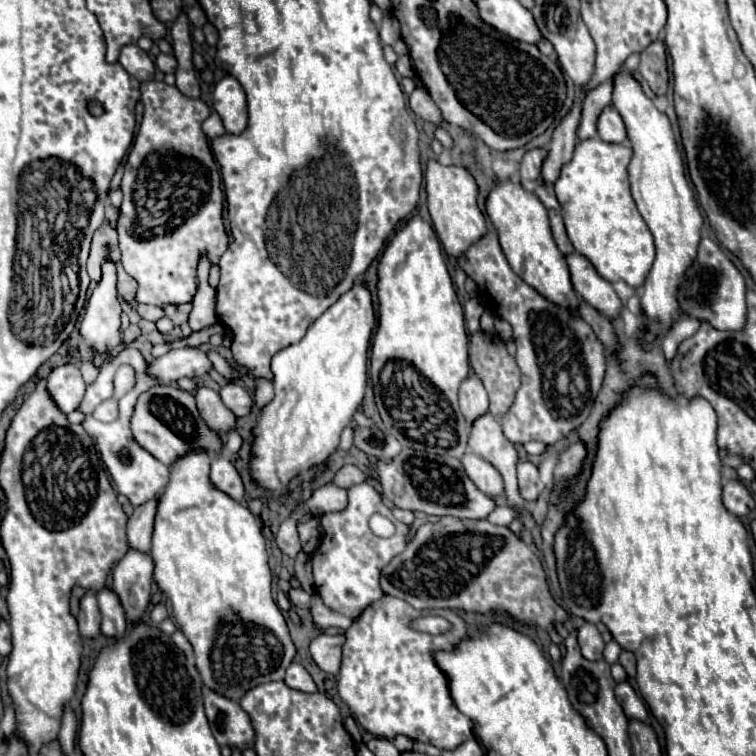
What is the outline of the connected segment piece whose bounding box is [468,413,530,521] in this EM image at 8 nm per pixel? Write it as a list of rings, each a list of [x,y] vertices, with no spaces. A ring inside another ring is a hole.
[[[490,413],[482,415],[478,421],[474,421],[472,431],[470,431],[470,441],[468,445],[476,455],[486,459],[490,465],[494,465],[502,479],[504,479],[504,495],[508,505],[520,515],[522,521],[530,515],[530,503],[522,499],[518,493],[518,483],[516,483],[516,461],[518,461],[518,451],[514,445],[504,437],[502,425],[496,417]]]

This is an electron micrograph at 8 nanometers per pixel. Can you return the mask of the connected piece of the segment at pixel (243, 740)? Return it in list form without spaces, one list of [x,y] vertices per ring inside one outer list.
[[[206,685],[202,687],[202,699],[210,729],[220,745],[238,749],[252,745],[254,729],[250,725],[250,717],[246,717],[236,701],[208,689]]]

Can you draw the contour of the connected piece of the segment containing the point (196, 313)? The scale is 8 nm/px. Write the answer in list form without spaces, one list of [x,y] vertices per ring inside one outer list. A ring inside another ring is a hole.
[[[200,255],[198,261],[198,293],[192,301],[192,313],[188,319],[188,325],[192,331],[206,329],[216,323],[216,313],[214,313],[214,303],[216,303],[216,291],[208,283],[208,271],[210,271],[210,261],[206,255]]]

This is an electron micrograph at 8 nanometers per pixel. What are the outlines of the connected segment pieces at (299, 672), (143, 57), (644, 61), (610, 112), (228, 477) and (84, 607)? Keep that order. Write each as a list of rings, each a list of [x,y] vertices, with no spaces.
[[[292,663],[286,671],[286,677],[284,677],[284,683],[292,689],[298,689],[298,691],[304,691],[304,693],[316,693],[318,687],[314,683],[314,679],[310,677],[310,673],[300,665],[300,663]]]
[[[136,45],[122,47],[118,61],[138,81],[150,81],[154,77],[154,63],[152,63],[152,59],[148,57],[146,51],[142,51]]]
[[[654,41],[642,51],[638,73],[648,81],[656,95],[664,95],[668,89],[668,69],[666,69],[666,49],[662,41]]]
[[[608,105],[598,119],[598,137],[606,143],[628,143],[626,125],[614,105]]]
[[[216,455],[212,459],[212,471],[210,471],[210,479],[212,483],[230,495],[236,501],[242,501],[244,497],[244,483],[242,477],[238,473],[238,469],[234,467],[232,461],[228,461],[224,455]]]
[[[88,593],[80,601],[78,625],[80,625],[80,635],[84,639],[94,639],[100,635],[100,609],[98,609],[94,593]]]

